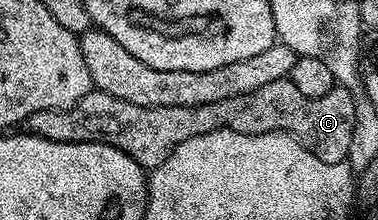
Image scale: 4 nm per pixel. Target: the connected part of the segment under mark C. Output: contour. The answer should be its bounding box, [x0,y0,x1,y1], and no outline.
[24,80,356,171]

